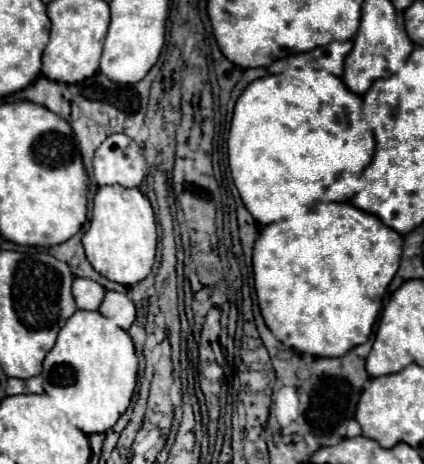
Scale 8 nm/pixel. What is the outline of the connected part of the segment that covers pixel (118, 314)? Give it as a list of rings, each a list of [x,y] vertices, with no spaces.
[[[107,292],[99,312],[105,318],[115,320],[123,330],[129,330],[129,326],[135,322],[135,304],[121,292]]]

